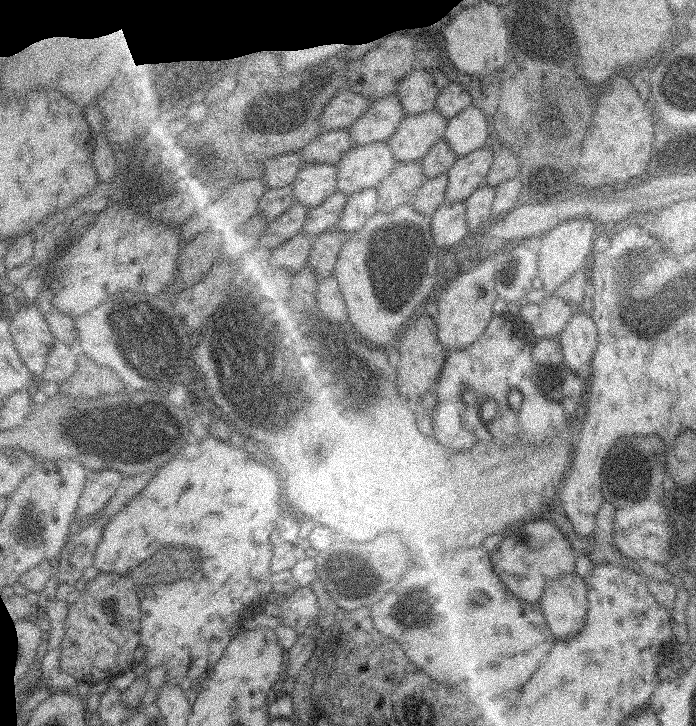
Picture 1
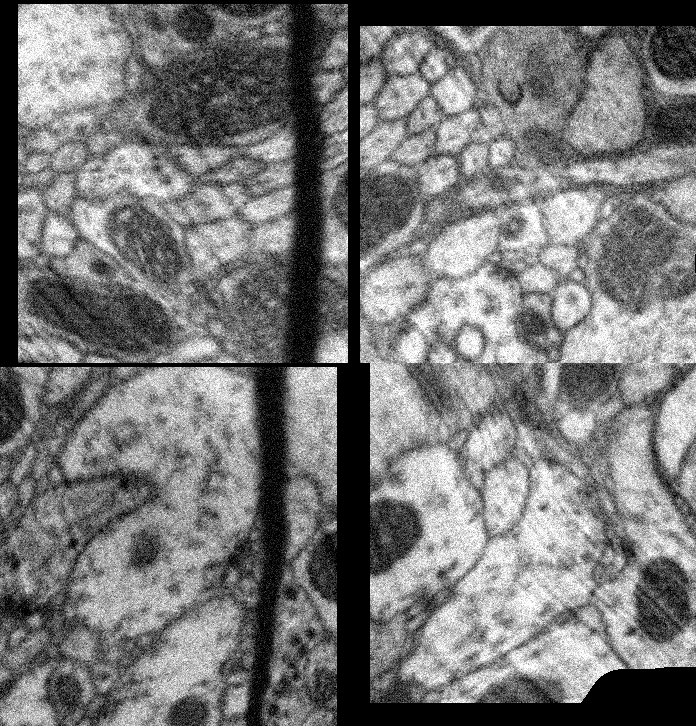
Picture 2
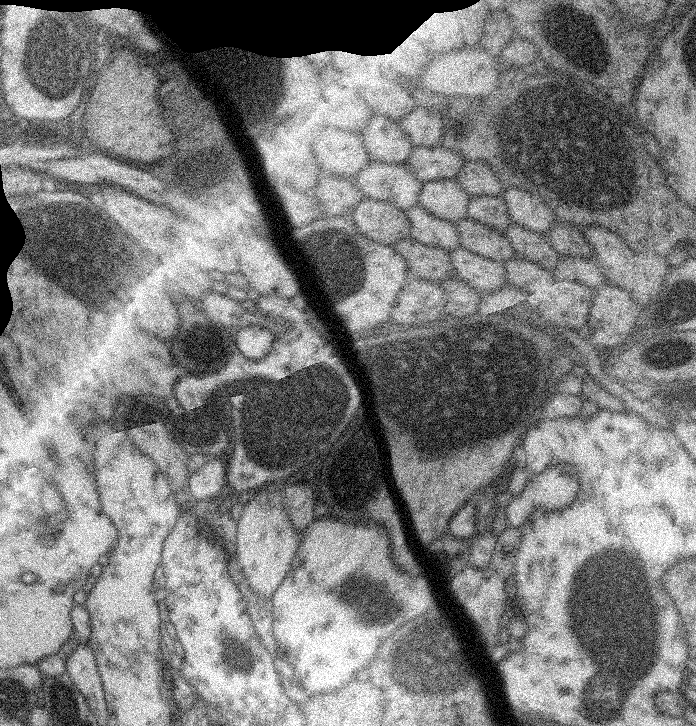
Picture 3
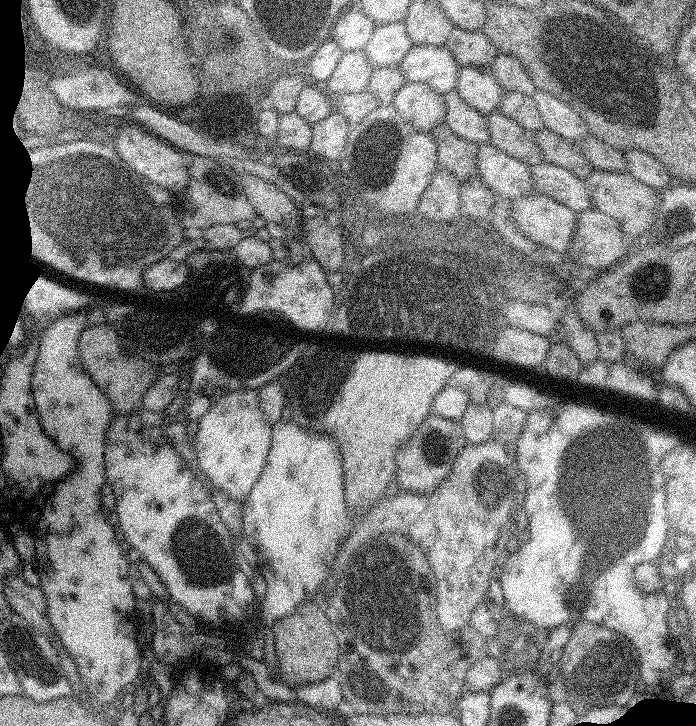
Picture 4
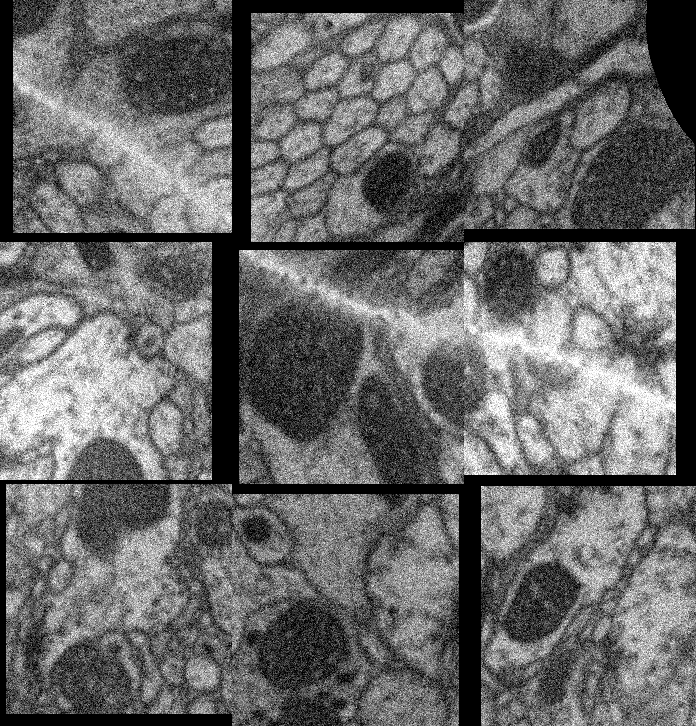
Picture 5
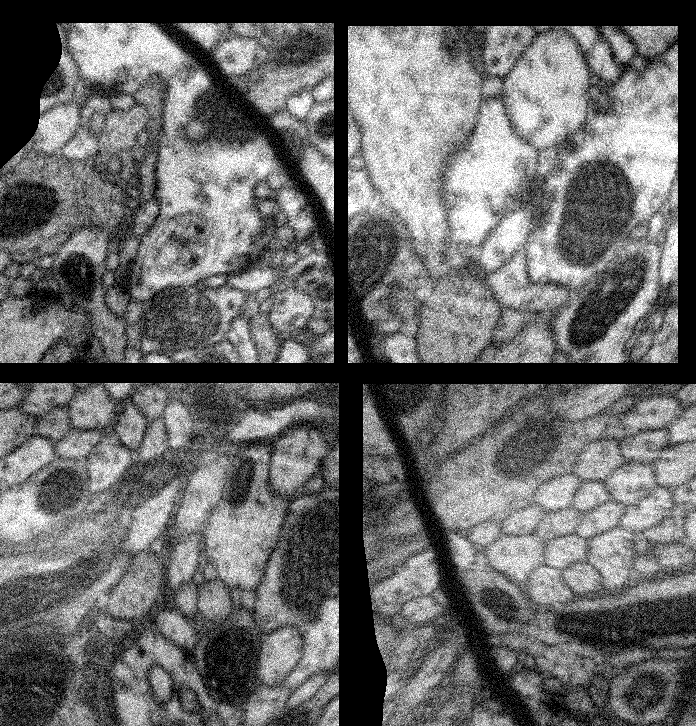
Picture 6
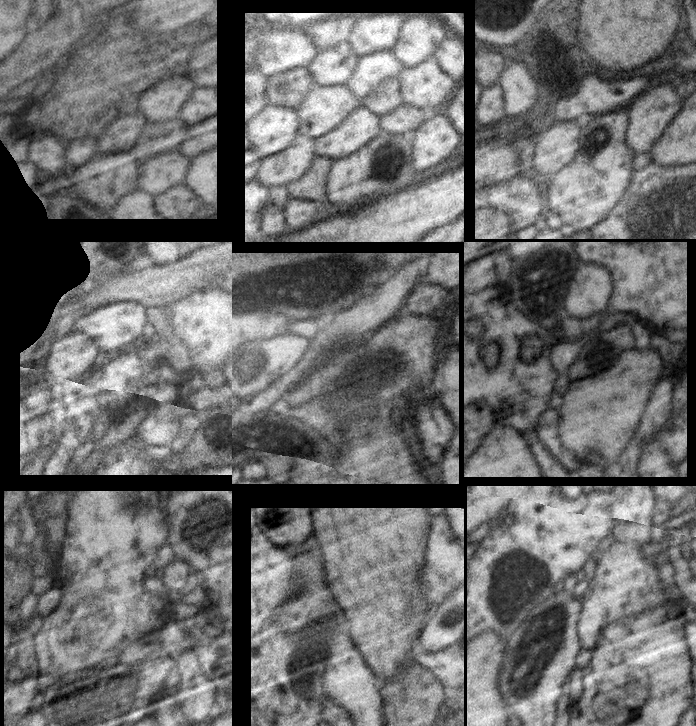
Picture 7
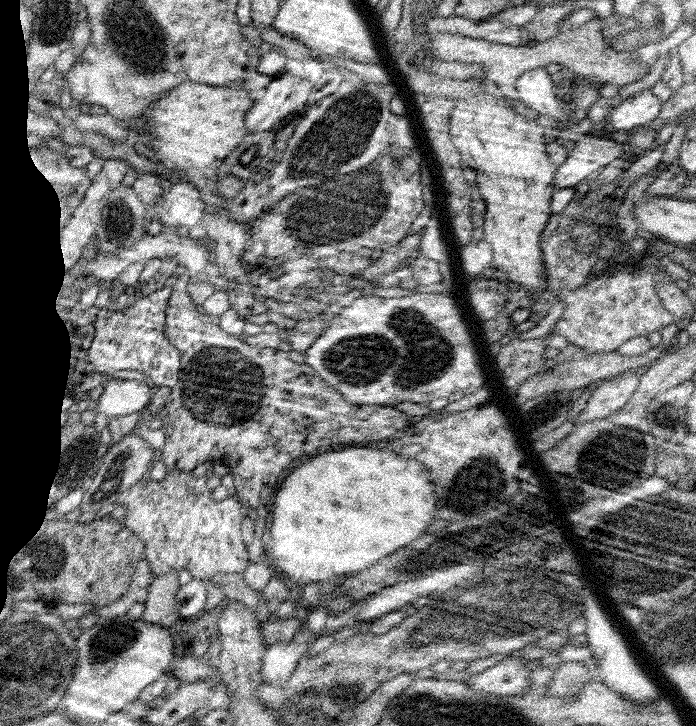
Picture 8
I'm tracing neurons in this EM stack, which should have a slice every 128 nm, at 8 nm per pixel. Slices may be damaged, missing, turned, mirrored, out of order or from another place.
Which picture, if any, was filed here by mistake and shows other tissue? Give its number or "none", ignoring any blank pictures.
8

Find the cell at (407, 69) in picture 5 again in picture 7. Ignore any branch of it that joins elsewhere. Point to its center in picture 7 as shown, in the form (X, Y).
(372, 71)

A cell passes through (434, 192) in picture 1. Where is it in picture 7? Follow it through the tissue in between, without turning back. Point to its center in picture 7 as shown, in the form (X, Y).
(407, 119)

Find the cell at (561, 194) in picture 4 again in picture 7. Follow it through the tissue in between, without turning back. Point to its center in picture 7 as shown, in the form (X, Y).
(170, 170)

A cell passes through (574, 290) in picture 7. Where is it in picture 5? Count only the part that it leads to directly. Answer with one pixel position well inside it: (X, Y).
(551, 265)

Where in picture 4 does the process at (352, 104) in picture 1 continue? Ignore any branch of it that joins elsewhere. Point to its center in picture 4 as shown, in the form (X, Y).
(465, 10)

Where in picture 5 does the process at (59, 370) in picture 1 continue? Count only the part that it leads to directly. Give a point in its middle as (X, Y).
(61, 213)

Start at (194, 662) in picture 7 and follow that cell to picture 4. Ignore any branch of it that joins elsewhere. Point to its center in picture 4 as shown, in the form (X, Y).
(482, 675)

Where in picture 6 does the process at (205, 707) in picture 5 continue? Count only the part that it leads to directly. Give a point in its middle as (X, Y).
(294, 355)

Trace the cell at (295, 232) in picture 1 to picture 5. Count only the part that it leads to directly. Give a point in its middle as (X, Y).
(267, 179)

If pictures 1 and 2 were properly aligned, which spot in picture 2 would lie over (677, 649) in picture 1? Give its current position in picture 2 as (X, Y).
(614, 553)

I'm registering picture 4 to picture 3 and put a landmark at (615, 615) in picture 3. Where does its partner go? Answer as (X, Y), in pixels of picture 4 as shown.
(603, 493)

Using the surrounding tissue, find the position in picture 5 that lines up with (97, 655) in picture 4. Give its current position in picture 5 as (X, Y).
(650, 684)

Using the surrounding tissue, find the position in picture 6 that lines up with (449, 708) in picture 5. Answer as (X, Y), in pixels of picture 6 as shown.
(497, 322)

